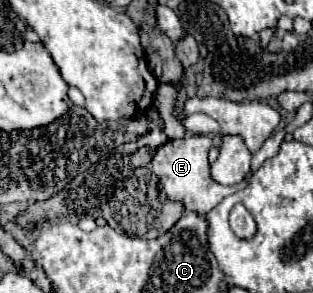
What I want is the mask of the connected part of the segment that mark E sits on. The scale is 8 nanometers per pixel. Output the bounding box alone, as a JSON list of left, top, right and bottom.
[151,134,253,214]

